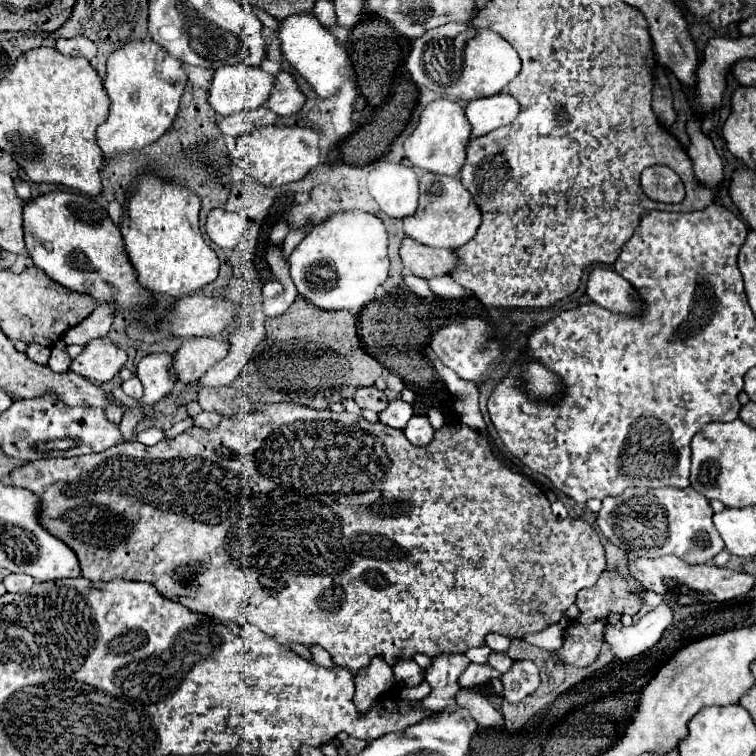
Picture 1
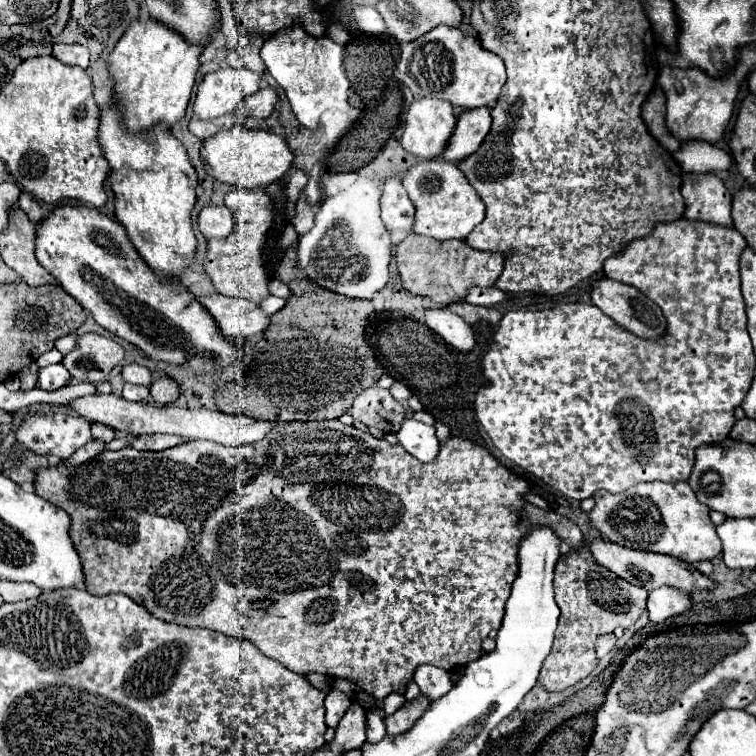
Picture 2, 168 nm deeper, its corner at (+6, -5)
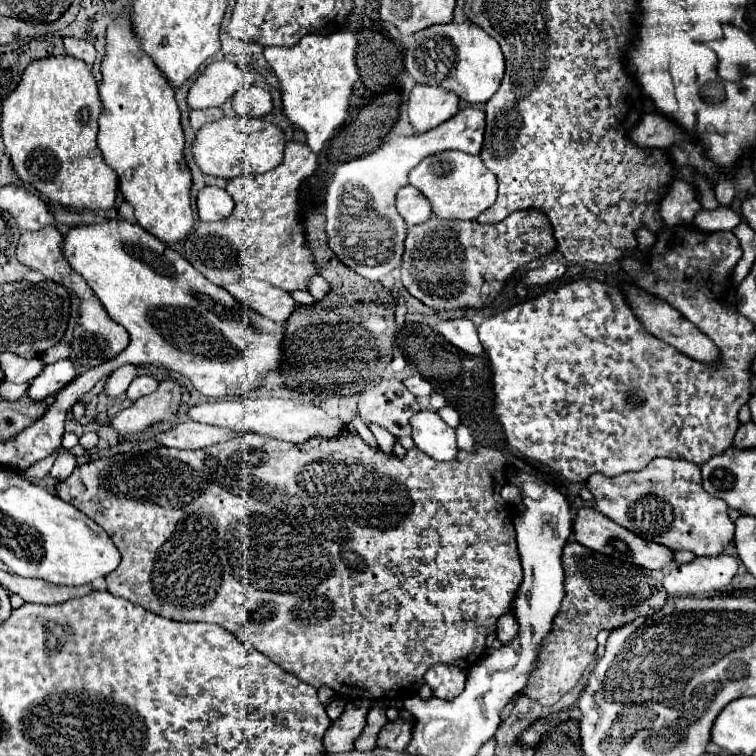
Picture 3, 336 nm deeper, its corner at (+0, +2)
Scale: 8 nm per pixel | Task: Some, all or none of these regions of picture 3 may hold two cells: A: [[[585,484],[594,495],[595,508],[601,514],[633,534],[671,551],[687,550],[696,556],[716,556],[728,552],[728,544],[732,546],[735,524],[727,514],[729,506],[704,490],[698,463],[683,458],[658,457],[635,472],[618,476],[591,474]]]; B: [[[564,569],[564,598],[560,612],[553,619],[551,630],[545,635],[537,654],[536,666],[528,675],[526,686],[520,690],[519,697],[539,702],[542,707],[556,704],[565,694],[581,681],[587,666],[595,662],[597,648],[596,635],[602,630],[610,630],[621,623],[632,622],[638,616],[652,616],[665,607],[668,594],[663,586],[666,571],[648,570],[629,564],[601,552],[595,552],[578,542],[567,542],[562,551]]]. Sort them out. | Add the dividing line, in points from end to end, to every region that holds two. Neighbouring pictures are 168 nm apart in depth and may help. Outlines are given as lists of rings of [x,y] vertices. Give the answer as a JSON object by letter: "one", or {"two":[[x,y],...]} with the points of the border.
{"A":"one","B":"one"}

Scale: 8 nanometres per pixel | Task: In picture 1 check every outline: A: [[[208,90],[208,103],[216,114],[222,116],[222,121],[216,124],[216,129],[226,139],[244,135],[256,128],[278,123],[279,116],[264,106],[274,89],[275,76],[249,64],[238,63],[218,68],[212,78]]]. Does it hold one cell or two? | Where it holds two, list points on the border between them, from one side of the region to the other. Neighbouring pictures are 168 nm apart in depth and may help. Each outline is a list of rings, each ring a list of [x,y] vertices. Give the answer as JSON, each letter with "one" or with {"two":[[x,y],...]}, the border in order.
{"A":{"two":[[263,105],[247,110],[235,111],[222,117]]}}

